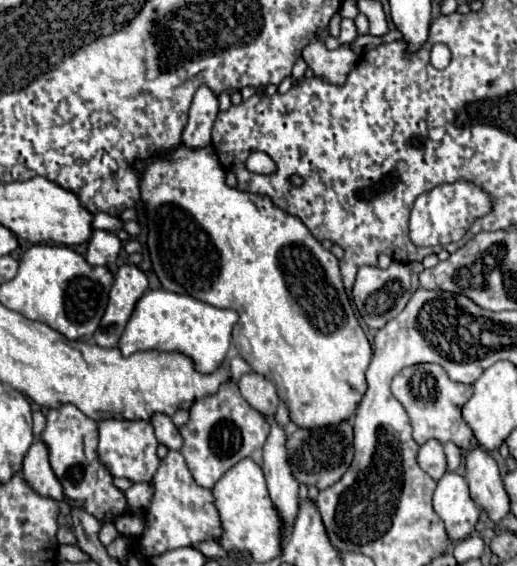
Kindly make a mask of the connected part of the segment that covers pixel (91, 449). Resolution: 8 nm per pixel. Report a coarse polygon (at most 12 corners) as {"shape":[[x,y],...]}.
{"shape":[[74,404],[42,440],[64,494],[104,522],[124,494],[96,454],[98,426]]}

